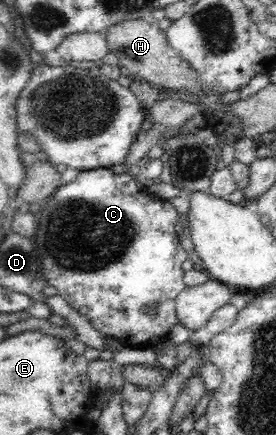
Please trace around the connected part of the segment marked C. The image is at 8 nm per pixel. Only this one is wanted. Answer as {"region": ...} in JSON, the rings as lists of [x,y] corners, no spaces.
{"region":[[[98,168],[92,170],[83,170],[78,174],[74,181],[62,184],[46,203],[42,204],[40,209],[42,213],[38,215],[38,227],[33,237],[35,240],[36,251],[40,255],[41,267],[40,276],[47,280],[48,285],[54,285],[56,288],[56,298],[66,300],[70,306],[77,309],[78,313],[85,315],[94,329],[103,337],[127,337],[131,347],[136,345],[152,345],[166,339],[170,329],[176,325],[177,313],[175,308],[176,296],[187,288],[183,275],[185,273],[182,263],[188,259],[188,251],[182,247],[178,239],[178,211],[170,200],[162,201],[162,198],[150,195],[145,188],[142,188],[138,181],[129,175],[114,175],[110,168]]]}

